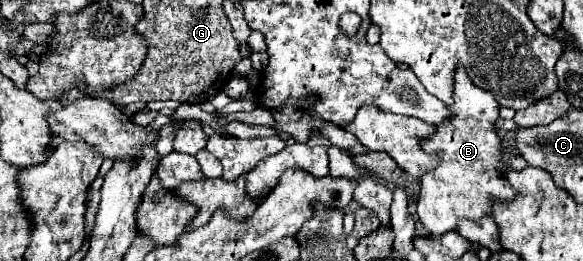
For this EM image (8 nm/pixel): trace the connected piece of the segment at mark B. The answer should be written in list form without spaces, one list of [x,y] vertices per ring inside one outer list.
[[[459,64],[453,74],[453,104],[447,106],[451,116],[421,142],[421,148],[427,154],[439,154],[441,158],[435,170],[421,176],[421,194],[417,200],[419,220],[435,240],[439,240],[445,232],[455,230],[457,222],[463,218],[479,220],[491,214],[495,198],[509,202],[515,196],[511,184],[503,178],[501,138],[493,126],[499,118],[497,106],[499,104],[493,94],[475,86],[465,68]]]

